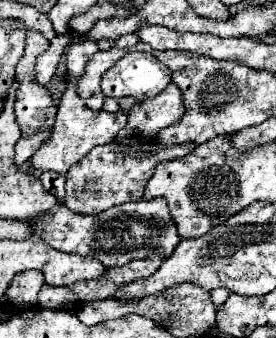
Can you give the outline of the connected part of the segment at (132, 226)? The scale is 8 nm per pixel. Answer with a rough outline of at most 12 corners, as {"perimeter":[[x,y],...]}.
{"perimeter":[[165,198],[95,216],[59,204],[31,224],[61,252],[107,268],[171,256]]}

